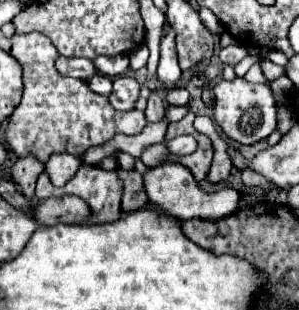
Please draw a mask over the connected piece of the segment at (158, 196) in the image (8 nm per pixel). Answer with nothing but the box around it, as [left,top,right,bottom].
[144,163,240,221]

